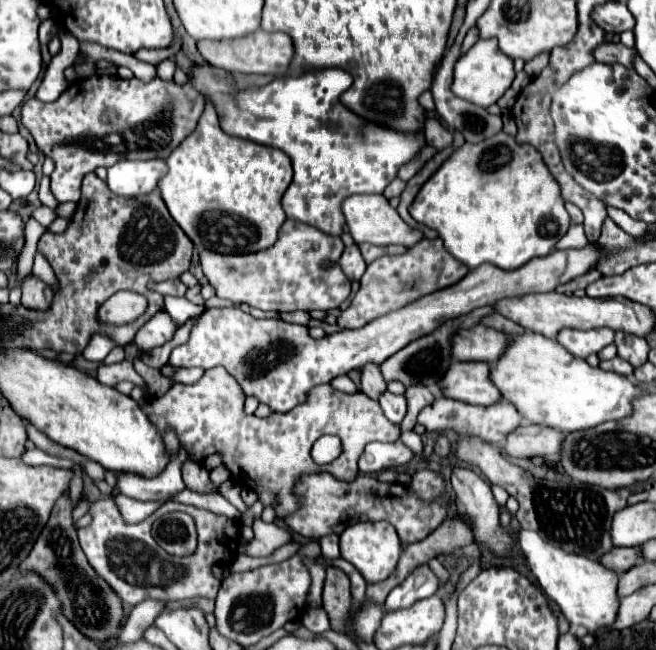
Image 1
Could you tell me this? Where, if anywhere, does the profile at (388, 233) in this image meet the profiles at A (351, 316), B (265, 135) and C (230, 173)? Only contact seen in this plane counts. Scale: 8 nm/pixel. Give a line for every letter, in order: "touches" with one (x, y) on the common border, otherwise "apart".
A: touches (414, 244)
B: touches (353, 195)
C: apart

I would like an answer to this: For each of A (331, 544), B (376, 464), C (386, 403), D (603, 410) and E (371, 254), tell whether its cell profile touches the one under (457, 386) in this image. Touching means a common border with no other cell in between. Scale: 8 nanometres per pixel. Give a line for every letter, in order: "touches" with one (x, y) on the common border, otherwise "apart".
A: apart
B: apart
C: apart
D: touches (494, 383)
E: apart

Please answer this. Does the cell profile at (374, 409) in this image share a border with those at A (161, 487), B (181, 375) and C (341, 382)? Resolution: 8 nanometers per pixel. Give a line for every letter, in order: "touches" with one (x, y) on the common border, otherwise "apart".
A: touches (184, 451)
B: touches (191, 383)
C: touches (342, 391)

